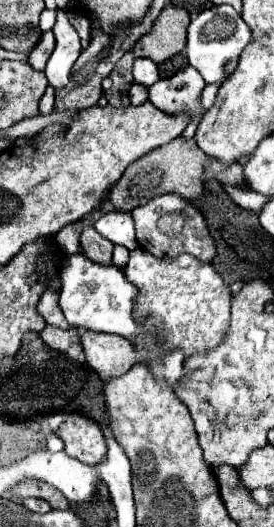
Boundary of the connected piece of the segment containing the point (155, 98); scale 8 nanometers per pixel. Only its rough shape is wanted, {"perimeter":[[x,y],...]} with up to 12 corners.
{"perimeter":[[191,66],[149,86],[171,116],[201,118],[205,80]]}

